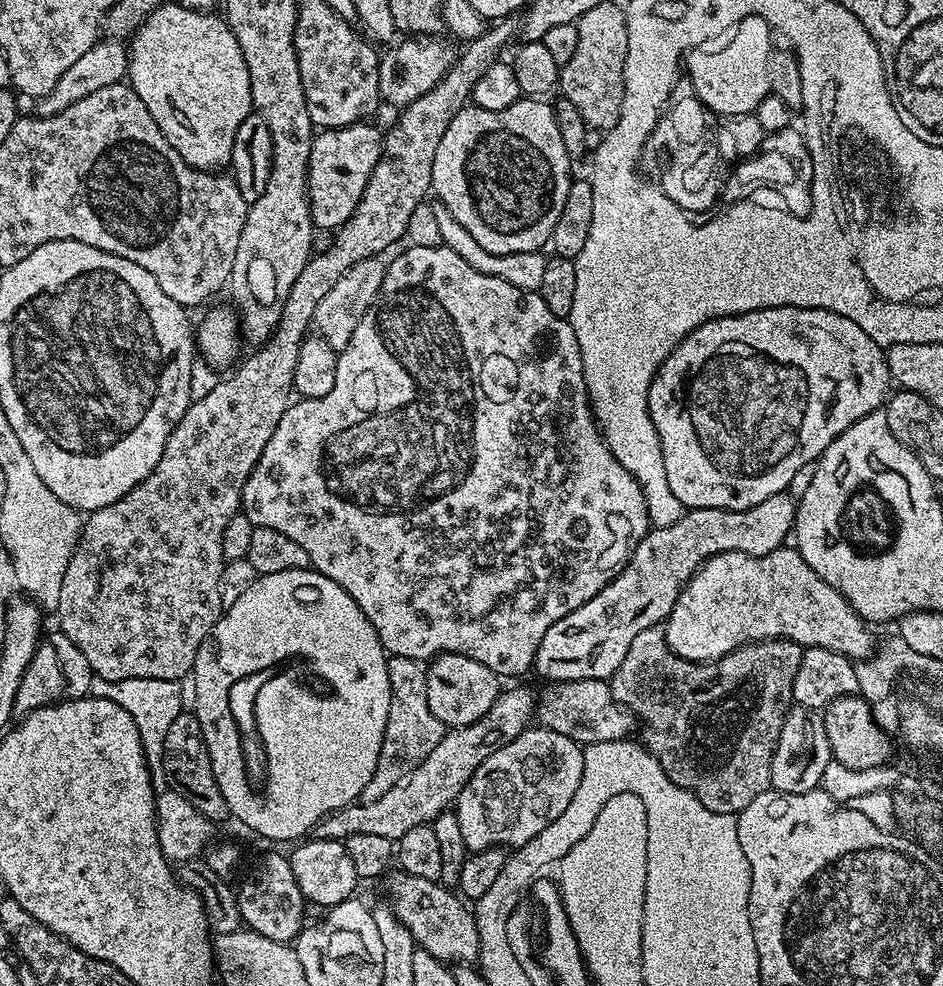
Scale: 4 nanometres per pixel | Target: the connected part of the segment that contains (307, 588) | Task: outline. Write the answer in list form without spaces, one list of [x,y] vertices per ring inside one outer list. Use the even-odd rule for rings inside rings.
[[[311,566],[298,570],[282,570],[278,574],[257,575],[255,582],[238,597],[238,602],[234,602],[234,606],[226,609],[220,621],[216,623],[216,627],[212,629],[212,635],[202,642],[190,676],[192,688],[196,691],[194,714],[200,723],[210,754],[210,762],[214,766],[214,778],[218,782],[218,788],[222,790],[222,798],[226,798],[229,813],[233,817],[237,816],[250,831],[257,832],[268,840],[296,842],[307,837],[324,817],[359,801],[363,787],[374,775],[390,711],[392,690],[390,674],[387,672],[388,659],[374,626],[370,626],[370,618],[362,614],[358,602],[354,602],[354,598],[350,598],[350,594],[346,594],[346,590],[338,586],[338,582],[326,578]],[[280,656],[312,656],[312,664],[316,664],[316,668],[320,668],[320,672],[324,672],[324,676],[332,680],[336,696],[332,696],[332,700],[320,700],[320,696],[308,696],[308,692],[304,692],[304,688],[296,688],[296,684],[292,684],[288,676],[276,676],[276,680],[272,680],[272,672],[260,672],[260,676],[248,676],[248,672],[256,672],[256,668],[268,668],[268,664],[276,664]]]

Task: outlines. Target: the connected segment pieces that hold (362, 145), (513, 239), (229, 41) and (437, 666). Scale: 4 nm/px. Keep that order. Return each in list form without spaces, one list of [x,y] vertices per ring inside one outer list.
[[[372,122],[351,124],[345,128],[325,128],[313,135],[308,159],[308,206],[313,225],[317,229],[338,229],[348,221],[350,214],[354,214],[354,210],[366,190],[370,174],[383,150],[383,140],[381,129],[376,129]]]
[[[521,98],[514,102],[513,105],[508,106],[504,110],[488,110],[484,108],[480,108],[477,106],[465,106],[461,109],[459,113],[453,118],[450,122],[448,127],[446,128],[446,132],[442,134],[441,141],[438,142],[437,153],[434,154],[434,170],[432,171],[432,187],[431,191],[434,193],[436,192],[436,196],[438,199],[444,203],[444,208],[449,217],[451,219],[457,220],[459,224],[462,225],[463,228],[467,232],[472,235],[474,238],[474,242],[478,242],[478,246],[482,246],[486,250],[490,250],[494,254],[518,254],[519,252],[539,252],[541,249],[545,247],[551,241],[552,238],[552,231],[554,230],[554,222],[558,222],[558,214],[562,214],[562,202],[566,202],[566,190],[568,189],[568,185],[570,183],[570,175],[568,176],[568,148],[564,145],[564,136],[560,133],[560,128],[556,125],[556,116],[552,113],[552,108],[545,102],[543,99],[540,98]]]
[[[161,2],[132,33],[127,49],[127,79],[138,98],[146,102],[146,110],[150,110],[154,122],[158,122],[170,146],[182,154],[188,165],[201,170],[220,170],[223,164],[225,167],[231,161],[234,134],[238,134],[238,126],[242,126],[242,122],[246,122],[246,118],[254,112],[250,70],[246,66],[246,58],[242,58],[238,38],[234,38],[227,19],[212,15],[175,2]]]
[[[441,652],[426,669],[426,697],[429,698],[430,710],[449,729],[477,722],[500,697],[501,677],[482,666],[482,662],[474,662],[474,658],[466,658],[453,652]]]

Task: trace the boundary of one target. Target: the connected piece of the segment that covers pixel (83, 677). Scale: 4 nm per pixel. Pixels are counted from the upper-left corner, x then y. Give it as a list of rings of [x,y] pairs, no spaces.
[[[53,630],[41,639],[34,658],[22,676],[22,686],[16,695],[15,711],[20,714],[33,712],[35,708],[45,708],[48,704],[61,704],[63,700],[81,700],[93,691],[94,677],[82,650],[70,642],[63,632]]]

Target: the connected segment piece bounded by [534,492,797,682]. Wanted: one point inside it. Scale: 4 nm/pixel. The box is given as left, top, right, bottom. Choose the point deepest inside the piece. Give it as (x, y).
(589, 644)

